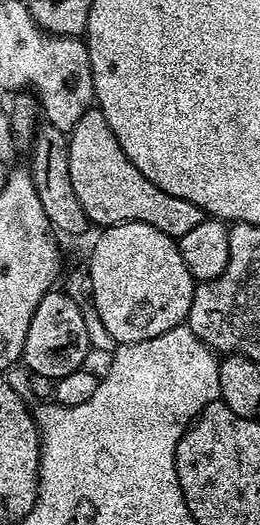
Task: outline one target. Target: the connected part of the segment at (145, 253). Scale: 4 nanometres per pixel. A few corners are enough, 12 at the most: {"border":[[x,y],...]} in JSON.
{"border":[[105,228],[88,288],[116,343],[183,326],[196,281],[177,242]]}

